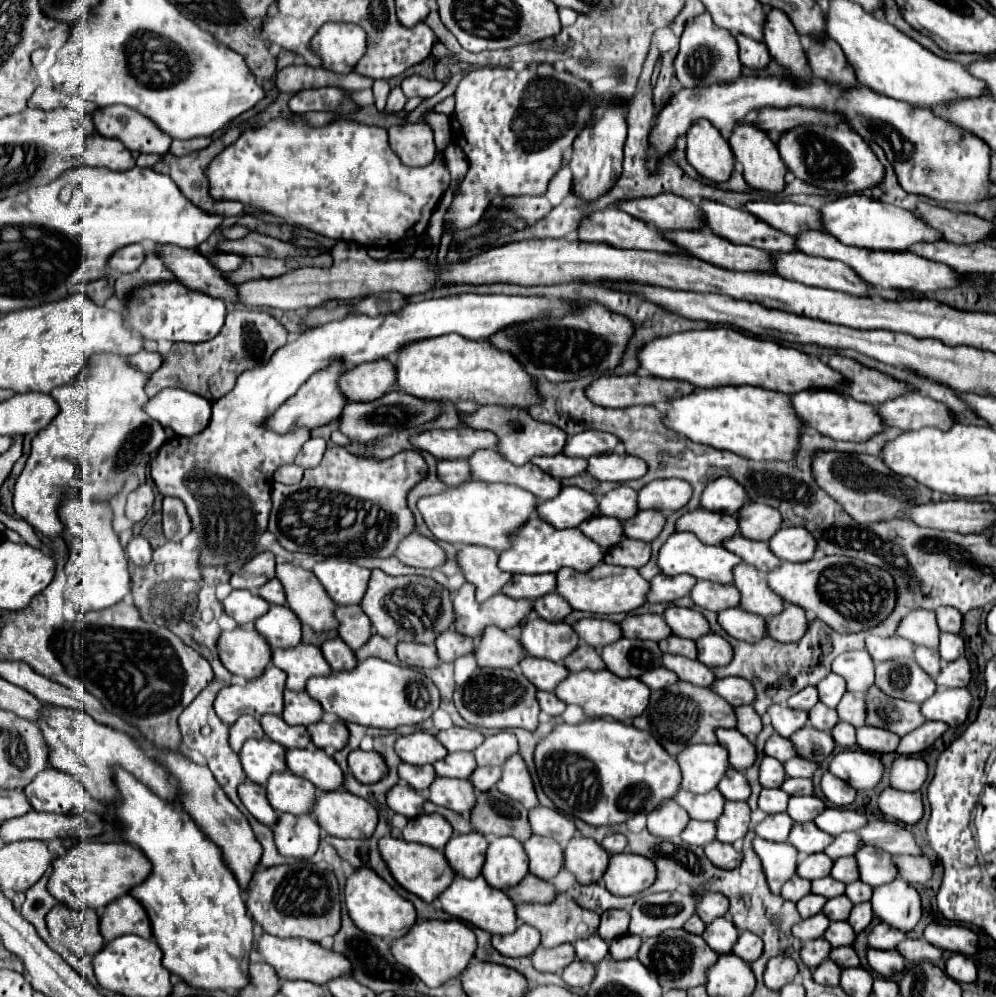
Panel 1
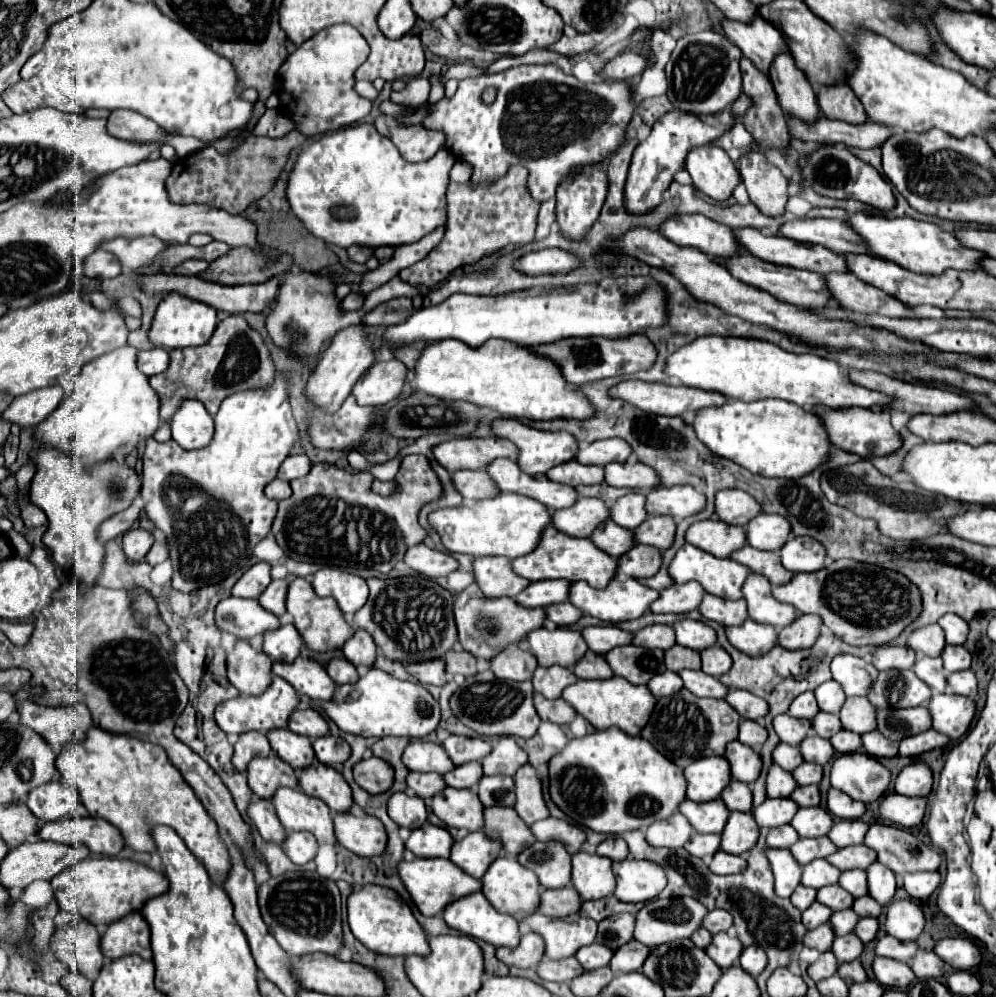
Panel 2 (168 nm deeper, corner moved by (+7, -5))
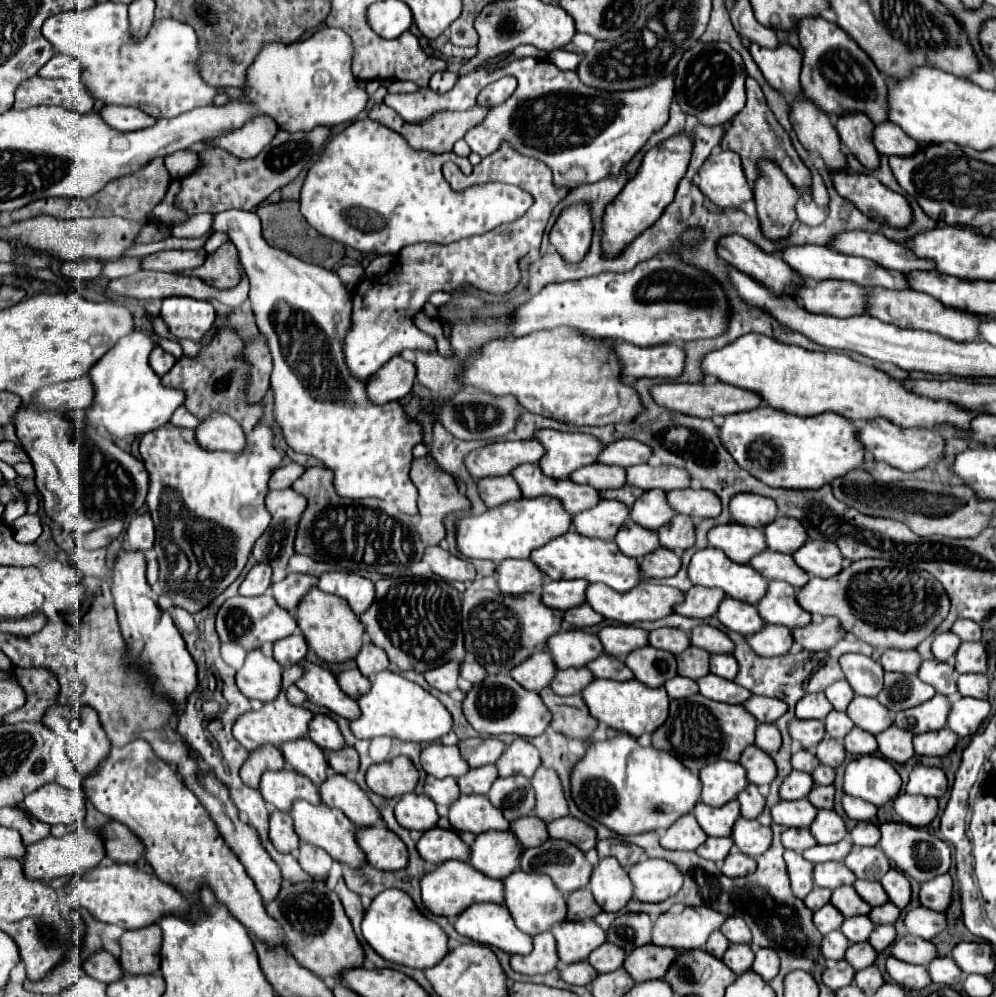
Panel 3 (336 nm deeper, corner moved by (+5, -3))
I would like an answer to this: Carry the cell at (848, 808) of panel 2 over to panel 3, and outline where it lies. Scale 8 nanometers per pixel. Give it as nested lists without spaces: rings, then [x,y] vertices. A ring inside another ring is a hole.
[[[843,795],[841,803],[843,803],[847,817],[855,819],[855,821],[871,821],[877,813],[877,807],[873,803],[867,803],[867,801],[851,797],[851,795]]]

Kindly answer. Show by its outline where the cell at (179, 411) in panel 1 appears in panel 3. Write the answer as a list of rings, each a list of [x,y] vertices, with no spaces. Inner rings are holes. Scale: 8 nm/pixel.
[[[213,411],[207,415],[207,419],[199,421],[199,425],[195,427],[195,439],[207,451],[239,453],[245,447],[241,425],[219,411]]]

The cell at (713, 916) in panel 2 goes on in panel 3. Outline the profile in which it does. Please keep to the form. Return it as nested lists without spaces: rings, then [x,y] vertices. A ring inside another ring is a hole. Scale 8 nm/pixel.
[[[729,915],[719,931],[731,941],[731,943],[749,943],[751,935],[749,935],[749,927],[745,925],[745,921],[739,917],[739,915]]]

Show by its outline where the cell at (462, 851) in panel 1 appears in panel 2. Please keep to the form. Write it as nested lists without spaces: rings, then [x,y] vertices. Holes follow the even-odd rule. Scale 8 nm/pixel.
[[[481,831],[469,833],[463,841],[455,843],[451,849],[451,861],[477,879],[483,877],[487,865],[491,865],[491,861],[495,861],[495,857],[501,855],[503,855],[503,845],[499,845],[499,841],[483,837]]]

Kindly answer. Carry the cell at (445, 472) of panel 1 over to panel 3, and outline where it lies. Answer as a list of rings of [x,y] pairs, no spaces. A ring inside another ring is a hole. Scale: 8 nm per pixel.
[[[511,475],[477,479],[477,491],[487,507],[497,507],[499,503],[521,497],[521,489],[517,487],[517,483],[513,483]]]

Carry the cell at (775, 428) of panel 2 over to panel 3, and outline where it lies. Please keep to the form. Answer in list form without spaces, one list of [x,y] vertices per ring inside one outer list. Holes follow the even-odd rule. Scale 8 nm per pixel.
[[[759,405],[753,411],[733,413],[723,417],[723,425],[719,427],[719,439],[723,447],[733,455],[733,459],[749,471],[755,479],[767,483],[769,487],[785,487],[785,489],[817,489],[827,483],[831,483],[837,475],[845,475],[851,469],[857,469],[863,465],[863,447],[857,441],[857,427],[833,413],[825,411],[815,417],[801,417],[787,411],[777,411],[769,405]]]

